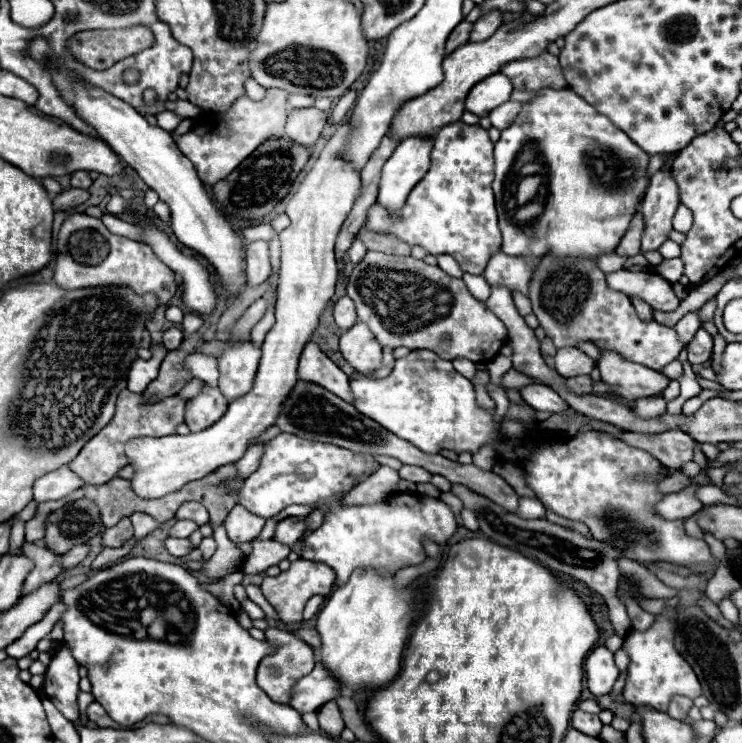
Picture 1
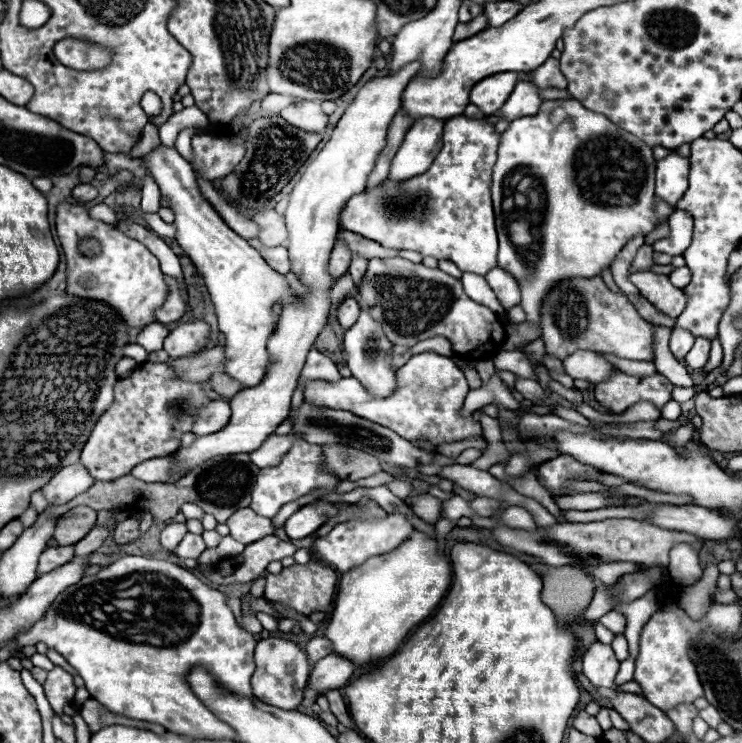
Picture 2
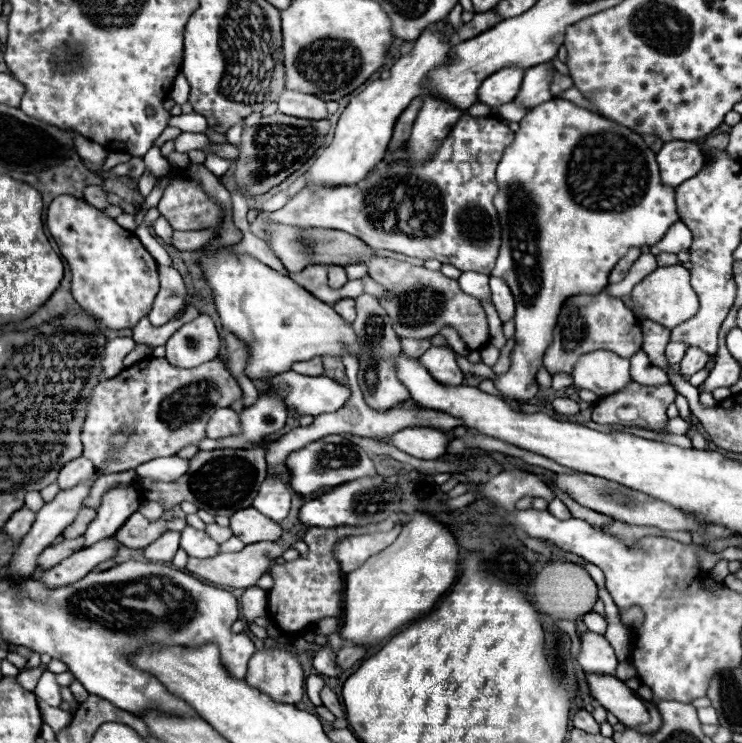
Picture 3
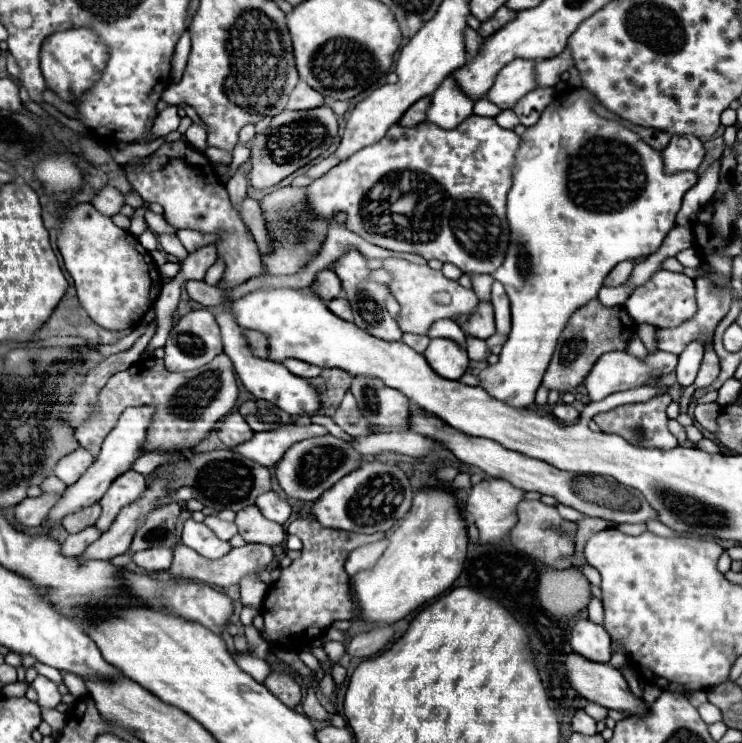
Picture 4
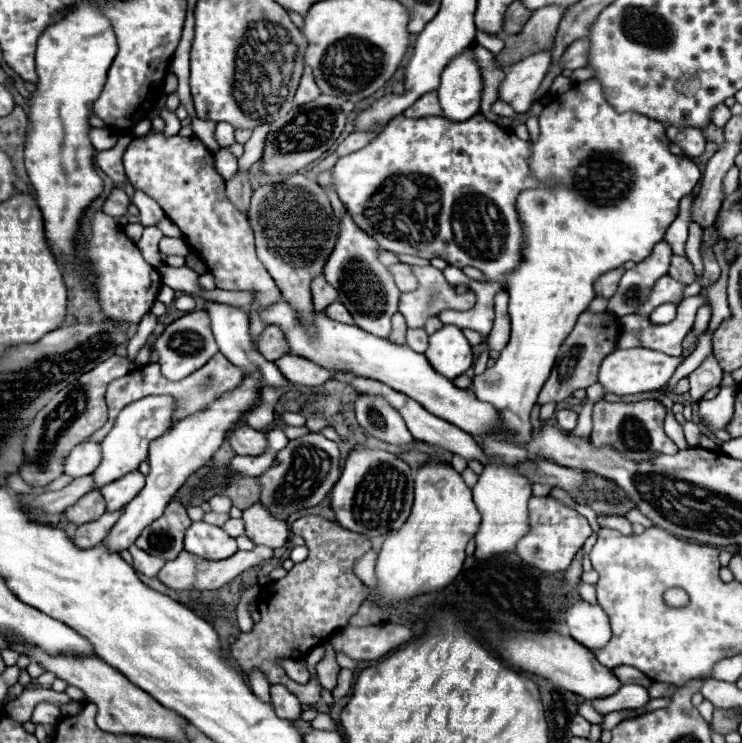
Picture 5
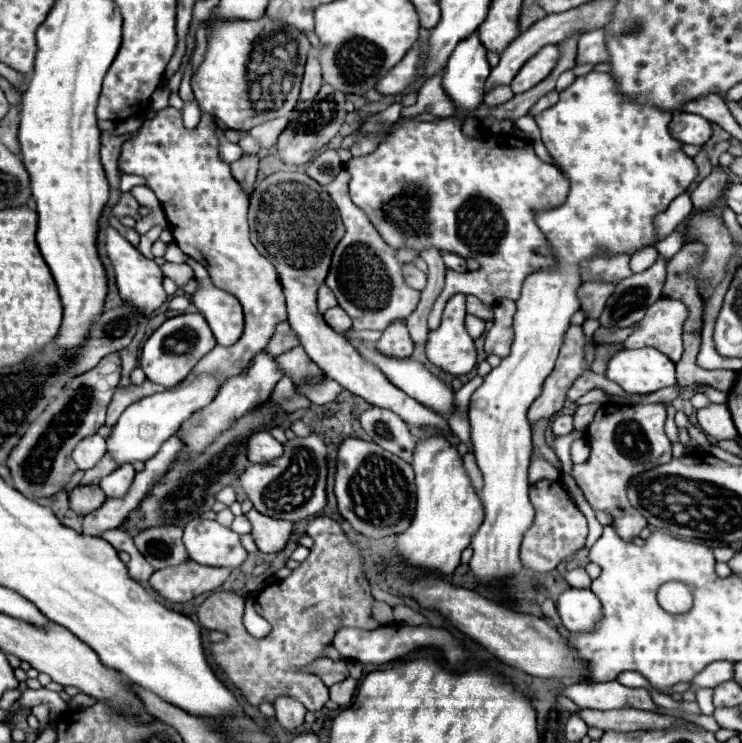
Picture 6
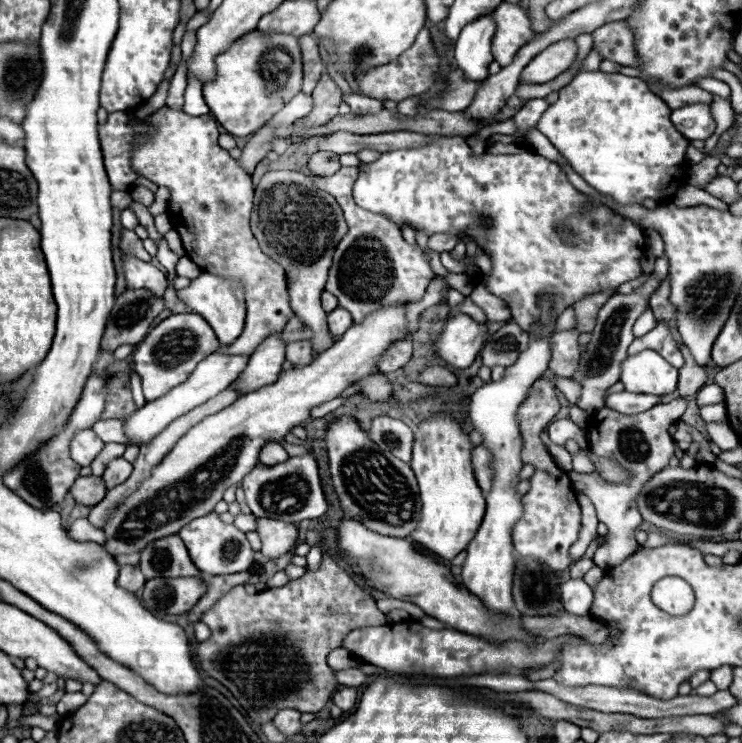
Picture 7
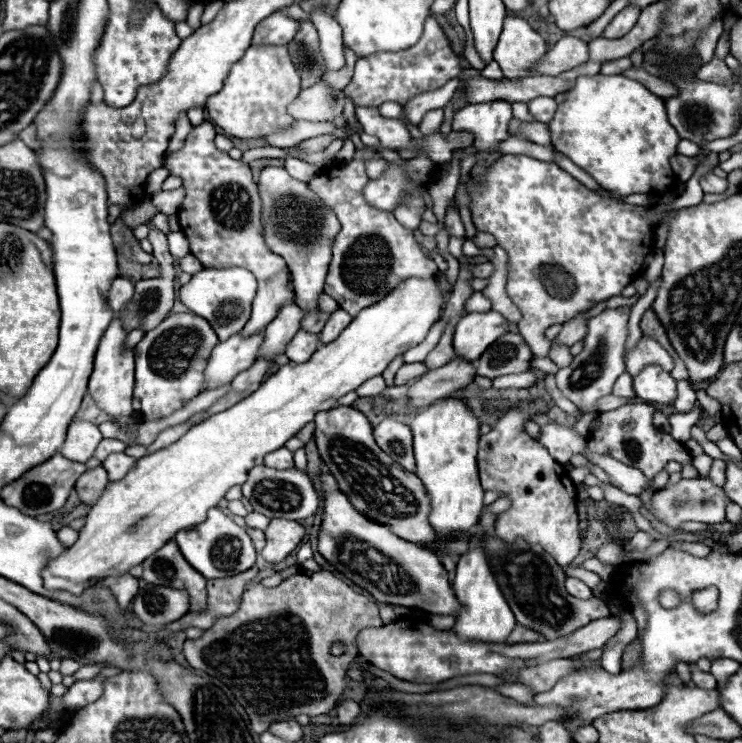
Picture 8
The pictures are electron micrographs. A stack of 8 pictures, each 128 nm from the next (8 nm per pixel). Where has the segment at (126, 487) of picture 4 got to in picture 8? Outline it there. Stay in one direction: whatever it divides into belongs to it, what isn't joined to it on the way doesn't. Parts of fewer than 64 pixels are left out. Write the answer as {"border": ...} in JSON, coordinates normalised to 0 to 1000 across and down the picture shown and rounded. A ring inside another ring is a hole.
{"border":[[[148,611],[137,627],[146,633],[146,641],[148,646],[162,646],[173,638],[173,633],[178,630],[178,624],[183,622],[183,616],[178,614],[170,614],[170,611]]]}

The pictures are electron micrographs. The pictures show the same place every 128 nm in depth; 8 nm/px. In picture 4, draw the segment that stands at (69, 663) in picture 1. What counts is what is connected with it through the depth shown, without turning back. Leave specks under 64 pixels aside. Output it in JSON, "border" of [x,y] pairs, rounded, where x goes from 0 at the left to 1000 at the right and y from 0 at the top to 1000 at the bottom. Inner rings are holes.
{"border":[[[51,910],[46,918],[43,918],[46,929],[51,931],[51,950],[54,953],[75,953],[81,948],[81,931],[75,926],[75,921],[59,910]]]}

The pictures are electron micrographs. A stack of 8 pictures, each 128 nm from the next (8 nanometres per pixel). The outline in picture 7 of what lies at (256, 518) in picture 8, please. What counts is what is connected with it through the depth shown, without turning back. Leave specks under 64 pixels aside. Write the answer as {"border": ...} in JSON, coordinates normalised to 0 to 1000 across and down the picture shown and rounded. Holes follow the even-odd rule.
{"border":[[[323,692],[323,694],[318,694],[315,708],[329,713],[329,716],[340,716],[340,713],[345,713],[345,694],[342,692],[334,692],[334,694]]]}

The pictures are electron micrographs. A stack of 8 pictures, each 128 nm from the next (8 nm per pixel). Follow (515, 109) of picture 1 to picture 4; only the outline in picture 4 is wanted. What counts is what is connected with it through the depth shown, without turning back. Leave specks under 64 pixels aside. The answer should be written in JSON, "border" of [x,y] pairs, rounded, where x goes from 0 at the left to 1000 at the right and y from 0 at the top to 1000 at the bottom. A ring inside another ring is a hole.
{"border":[[[763,65],[757,73],[739,78],[739,81],[728,81],[722,86],[722,108],[725,108],[725,118],[744,118],[752,113],[752,105],[757,97],[768,94],[774,89],[774,78],[768,65]]]}

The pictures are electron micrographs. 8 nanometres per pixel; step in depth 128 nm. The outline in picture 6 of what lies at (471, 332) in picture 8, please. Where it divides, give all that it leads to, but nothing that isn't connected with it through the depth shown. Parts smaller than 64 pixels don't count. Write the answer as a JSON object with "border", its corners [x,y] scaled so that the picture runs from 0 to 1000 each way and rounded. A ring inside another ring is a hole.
{"border":[[[612,396],[604,404],[593,441],[582,444],[574,460],[577,485],[612,506],[631,503],[642,493],[639,455],[633,455],[625,439],[625,406],[625,396]]]}

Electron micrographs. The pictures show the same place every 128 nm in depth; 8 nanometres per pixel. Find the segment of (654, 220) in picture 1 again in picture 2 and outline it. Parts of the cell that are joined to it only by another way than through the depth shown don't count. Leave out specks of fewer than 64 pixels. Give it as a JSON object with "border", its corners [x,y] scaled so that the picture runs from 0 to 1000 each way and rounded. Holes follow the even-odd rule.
{"border":[[[903,202],[903,207],[892,213],[884,226],[884,264],[911,280],[911,272],[927,253],[927,234],[930,215],[916,210],[911,202]],[[868,328],[868,331],[860,336],[860,342],[857,342],[857,347],[854,347],[852,358],[854,358],[860,366],[868,366],[868,363],[873,363],[876,358],[881,358],[879,342],[881,342],[879,331],[871,331],[871,328]]]}

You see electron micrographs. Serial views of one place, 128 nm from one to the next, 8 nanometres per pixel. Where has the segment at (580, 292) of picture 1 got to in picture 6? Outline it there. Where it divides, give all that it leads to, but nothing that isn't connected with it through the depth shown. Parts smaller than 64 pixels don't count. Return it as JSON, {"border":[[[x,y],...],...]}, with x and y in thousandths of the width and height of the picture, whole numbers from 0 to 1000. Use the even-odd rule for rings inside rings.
{"border":[[[768,439],[760,450],[760,463],[755,468],[749,493],[736,509],[730,530],[720,538],[720,544],[712,552],[714,573],[720,573],[725,565],[739,565],[752,552],[757,552],[765,522],[787,498],[792,498],[792,493],[787,490],[787,463],[790,452],[784,447],[784,439]]]}

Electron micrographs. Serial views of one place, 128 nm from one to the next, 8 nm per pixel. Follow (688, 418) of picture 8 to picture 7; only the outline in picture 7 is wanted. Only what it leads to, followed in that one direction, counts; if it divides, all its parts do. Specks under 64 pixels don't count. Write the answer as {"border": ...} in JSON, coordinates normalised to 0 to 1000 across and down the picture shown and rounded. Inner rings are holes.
{"border":[[[960,515],[953,517],[947,522],[945,522],[938,534],[938,542],[941,548],[954,545],[954,544],[962,544],[969,542],[973,537],[970,533],[970,528],[968,525],[972,525],[968,518]]]}

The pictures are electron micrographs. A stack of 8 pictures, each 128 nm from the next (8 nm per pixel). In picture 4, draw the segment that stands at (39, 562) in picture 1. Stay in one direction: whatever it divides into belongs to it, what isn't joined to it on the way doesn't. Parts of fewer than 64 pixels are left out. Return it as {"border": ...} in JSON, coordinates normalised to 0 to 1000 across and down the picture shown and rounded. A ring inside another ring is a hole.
{"border":[[[124,708],[124,711],[116,711],[116,713],[111,713],[111,716],[102,716],[102,719],[94,719],[92,724],[89,724],[89,729],[84,732],[84,746],[86,748],[108,748],[108,746],[113,746],[113,740],[124,732],[124,729],[129,729],[129,724],[135,724],[135,713],[129,713],[129,708]]]}

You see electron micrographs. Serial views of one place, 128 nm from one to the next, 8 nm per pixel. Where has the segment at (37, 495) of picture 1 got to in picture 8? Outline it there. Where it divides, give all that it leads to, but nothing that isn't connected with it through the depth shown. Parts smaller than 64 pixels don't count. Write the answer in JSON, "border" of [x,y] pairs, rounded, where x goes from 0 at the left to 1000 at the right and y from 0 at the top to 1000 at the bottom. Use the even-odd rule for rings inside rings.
{"border":[[[105,565],[92,573],[89,595],[84,598],[84,603],[78,608],[86,611],[86,616],[92,616],[97,622],[116,622],[119,616],[124,616],[135,592],[137,592],[137,584],[135,584],[132,573],[127,573],[124,568]]]}

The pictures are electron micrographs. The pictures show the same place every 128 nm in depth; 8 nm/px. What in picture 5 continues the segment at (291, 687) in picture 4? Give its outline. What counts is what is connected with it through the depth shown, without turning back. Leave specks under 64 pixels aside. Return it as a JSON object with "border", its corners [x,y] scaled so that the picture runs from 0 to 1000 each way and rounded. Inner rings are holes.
{"border":[[[372,921],[372,923],[364,923],[364,937],[367,937],[367,950],[372,956],[372,961],[377,966],[388,966],[388,969],[402,969],[404,961],[407,961],[407,948],[402,945],[402,939],[388,931],[383,923]]]}

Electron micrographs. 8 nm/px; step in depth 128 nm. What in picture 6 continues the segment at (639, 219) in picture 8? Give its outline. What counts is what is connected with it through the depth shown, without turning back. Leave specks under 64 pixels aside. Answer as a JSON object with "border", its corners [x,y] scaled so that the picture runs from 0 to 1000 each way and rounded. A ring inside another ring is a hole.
{"border":[[[598,159],[590,164],[555,164],[555,162],[539,162],[534,167],[534,172],[523,180],[520,191],[515,191],[507,205],[491,210],[491,213],[474,213],[466,221],[466,229],[472,231],[474,242],[472,242],[472,266],[474,272],[488,280],[499,299],[507,304],[507,310],[512,312],[512,318],[534,334],[561,334],[561,336],[571,336],[580,331],[588,331],[593,336],[604,336],[612,342],[620,342],[625,347],[639,347],[647,353],[647,363],[652,363],[652,396],[642,396],[647,404],[652,404],[655,409],[668,406],[671,401],[687,401],[687,404],[698,404],[701,401],[701,390],[706,377],[720,369],[722,363],[733,363],[733,358],[749,358],[749,347],[744,342],[744,331],[739,331],[739,323],[733,320],[733,315],[728,312],[728,307],[722,304],[722,288],[728,283],[744,283],[749,277],[755,277],[760,272],[760,266],[765,266],[765,256],[768,256],[768,245],[765,240],[744,221],[730,218],[717,197],[706,188],[690,186],[690,183],[660,183],[658,188],[633,188],[623,180],[623,164],[615,159]],[[825,342],[825,345],[811,345],[798,347],[798,353],[787,353],[782,358],[782,374],[784,380],[825,380],[833,382],[836,377],[852,371],[854,366],[849,363],[849,345],[846,342]]]}

